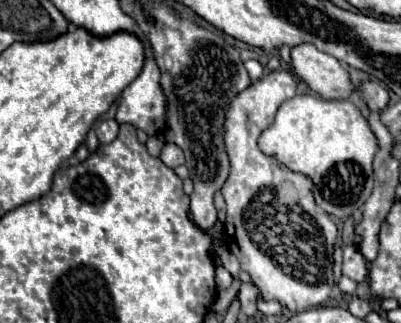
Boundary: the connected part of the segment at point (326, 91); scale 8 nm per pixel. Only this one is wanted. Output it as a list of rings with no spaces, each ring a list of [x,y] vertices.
[[[312,43],[292,47],[292,69],[308,83],[308,87],[320,93],[324,99],[348,99],[354,85],[348,69],[328,53],[318,51]]]

